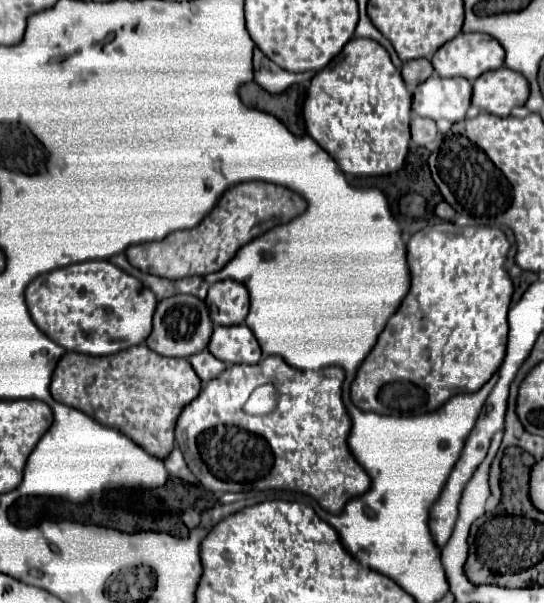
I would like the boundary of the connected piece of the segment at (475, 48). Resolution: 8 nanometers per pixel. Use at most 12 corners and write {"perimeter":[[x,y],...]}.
{"perimeter":[[458,33],[432,57],[440,77],[474,81],[504,65],[486,33]]}

